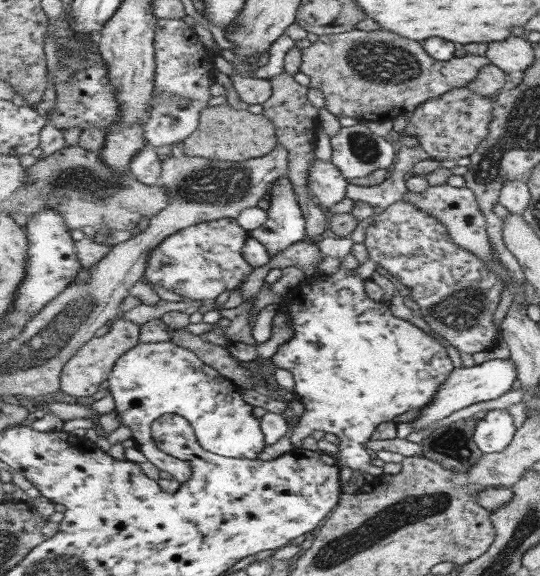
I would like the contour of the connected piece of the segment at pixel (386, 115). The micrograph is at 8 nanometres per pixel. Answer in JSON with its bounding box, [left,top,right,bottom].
[300,29,493,123]

